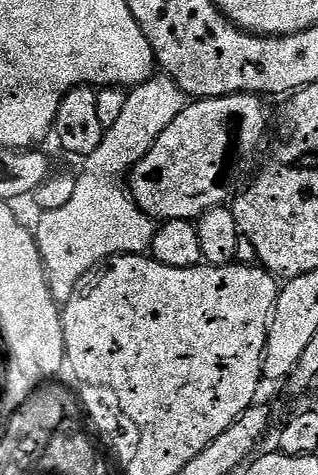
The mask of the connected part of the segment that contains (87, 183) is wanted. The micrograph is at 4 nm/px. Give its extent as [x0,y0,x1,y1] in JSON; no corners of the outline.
[35,73,187,305]

